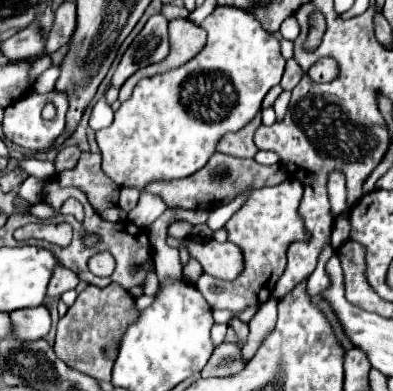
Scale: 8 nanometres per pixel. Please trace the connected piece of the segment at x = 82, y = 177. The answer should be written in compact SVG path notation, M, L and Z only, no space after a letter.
M82 153L76 167L58 173L58 177L62 187L78 187L84 191L90 205L98 213L118 203L118 185L104 175L100 167L100 155L96 153Z

